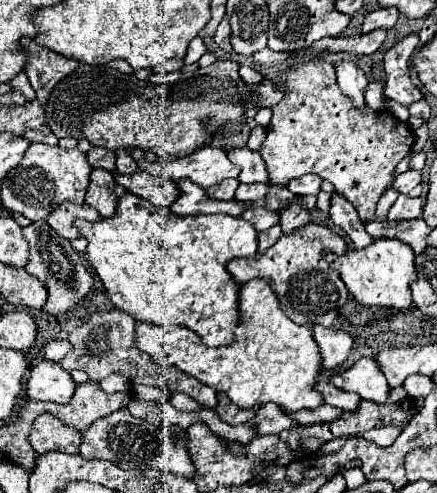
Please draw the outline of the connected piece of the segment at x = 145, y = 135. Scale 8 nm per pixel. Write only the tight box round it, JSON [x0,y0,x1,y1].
[45,61,281,157]

